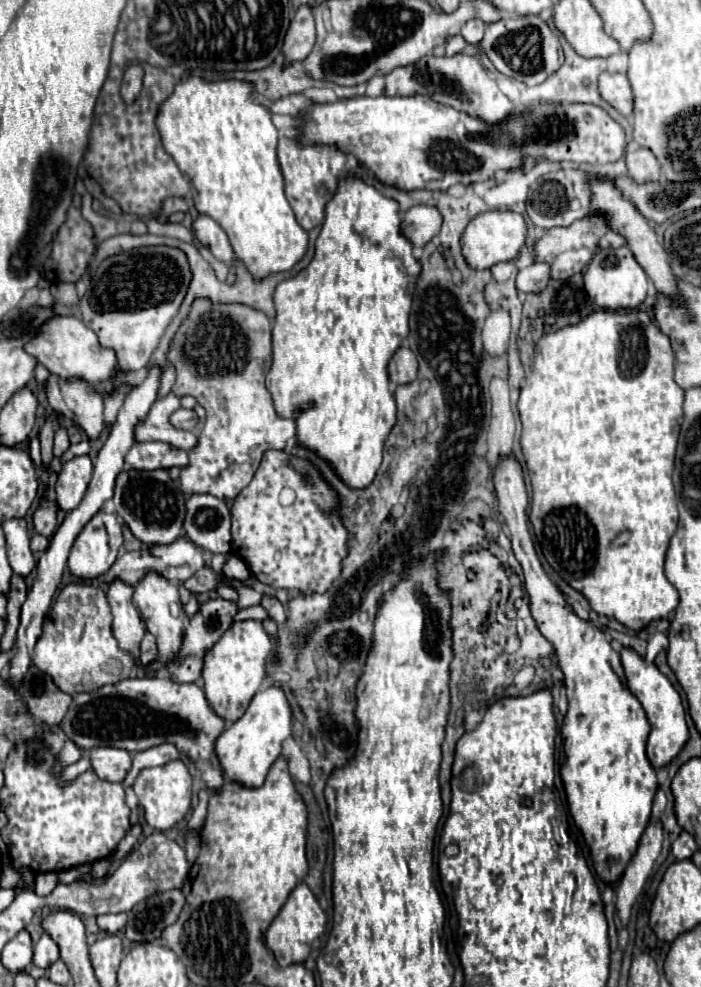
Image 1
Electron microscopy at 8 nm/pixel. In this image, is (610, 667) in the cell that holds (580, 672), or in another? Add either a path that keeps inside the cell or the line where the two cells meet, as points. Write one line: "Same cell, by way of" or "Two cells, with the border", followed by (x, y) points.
Same cell, by way of (596, 673)

